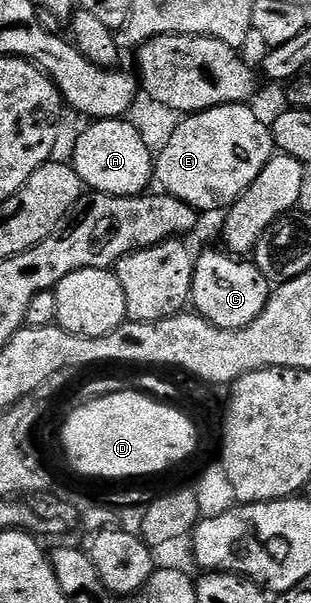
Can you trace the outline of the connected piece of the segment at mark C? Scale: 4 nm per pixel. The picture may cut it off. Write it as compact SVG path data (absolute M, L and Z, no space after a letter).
M206 249L197 254L190 292L192 305L198 316L205 321L211 321L216 327L243 329L264 311L270 301L272 285L254 266L253 260L218 249Z

